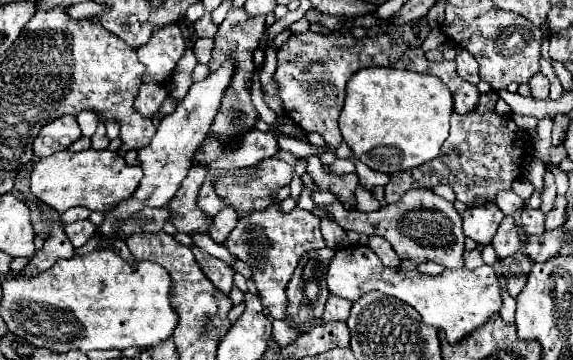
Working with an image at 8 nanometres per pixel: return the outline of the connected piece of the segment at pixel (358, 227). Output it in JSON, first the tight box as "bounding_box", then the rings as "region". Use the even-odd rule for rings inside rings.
{"bounding_box":[315,189,465,269],"region":[[[411,189],[397,203],[385,205],[379,211],[371,211],[371,213],[347,211],[347,209],[343,209],[343,205],[339,201],[319,207],[315,213],[317,215],[327,213],[343,229],[349,229],[355,233],[365,233],[365,235],[385,237],[403,261],[411,261],[417,265],[423,261],[433,261],[447,269],[463,267],[463,251],[465,251],[463,219],[455,211],[451,201],[435,195],[431,189]]]}

